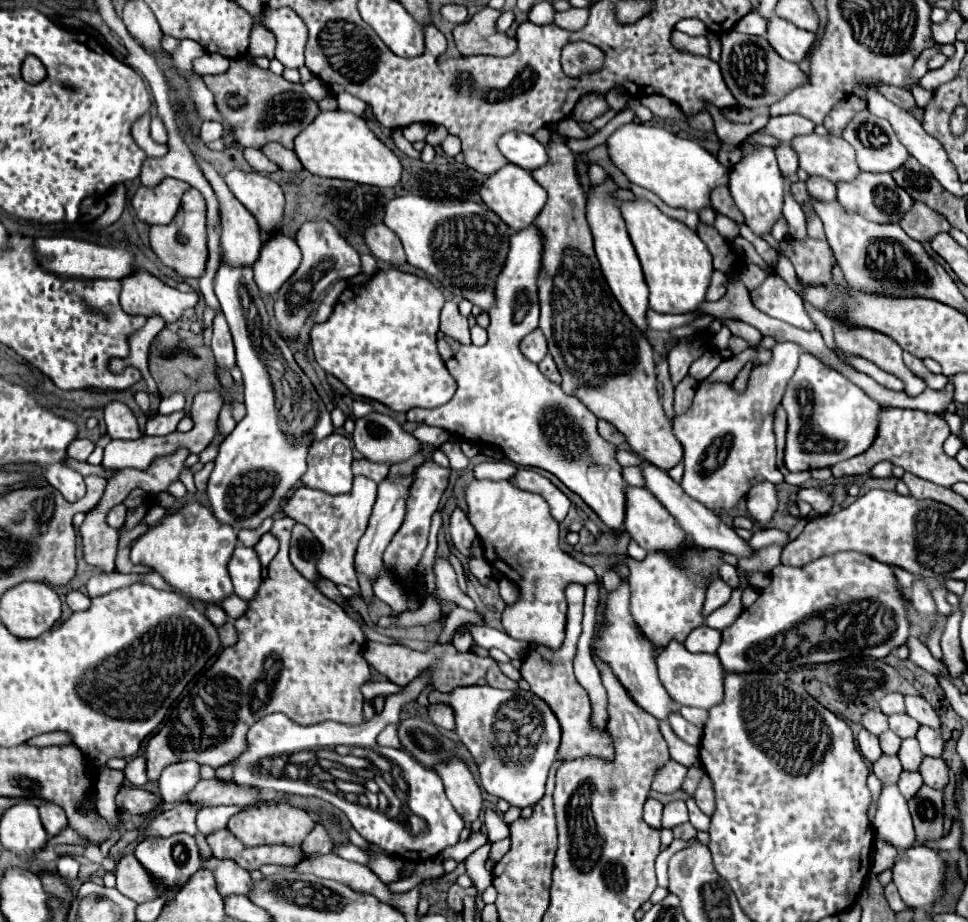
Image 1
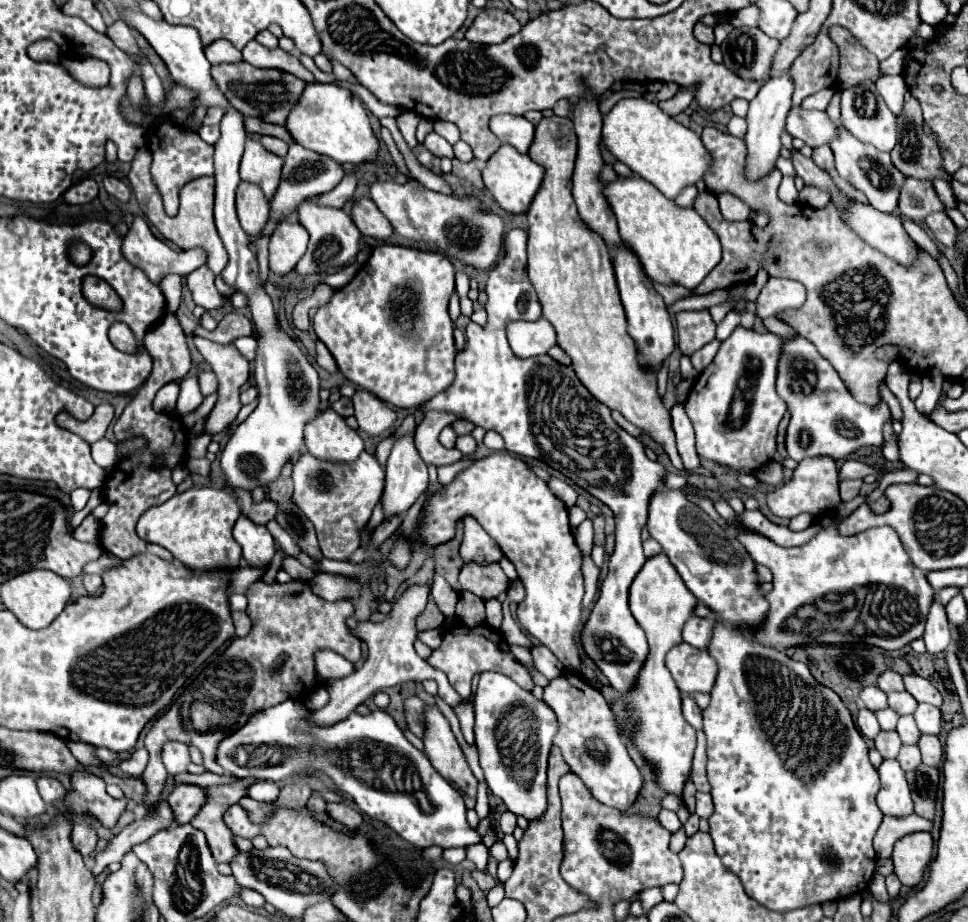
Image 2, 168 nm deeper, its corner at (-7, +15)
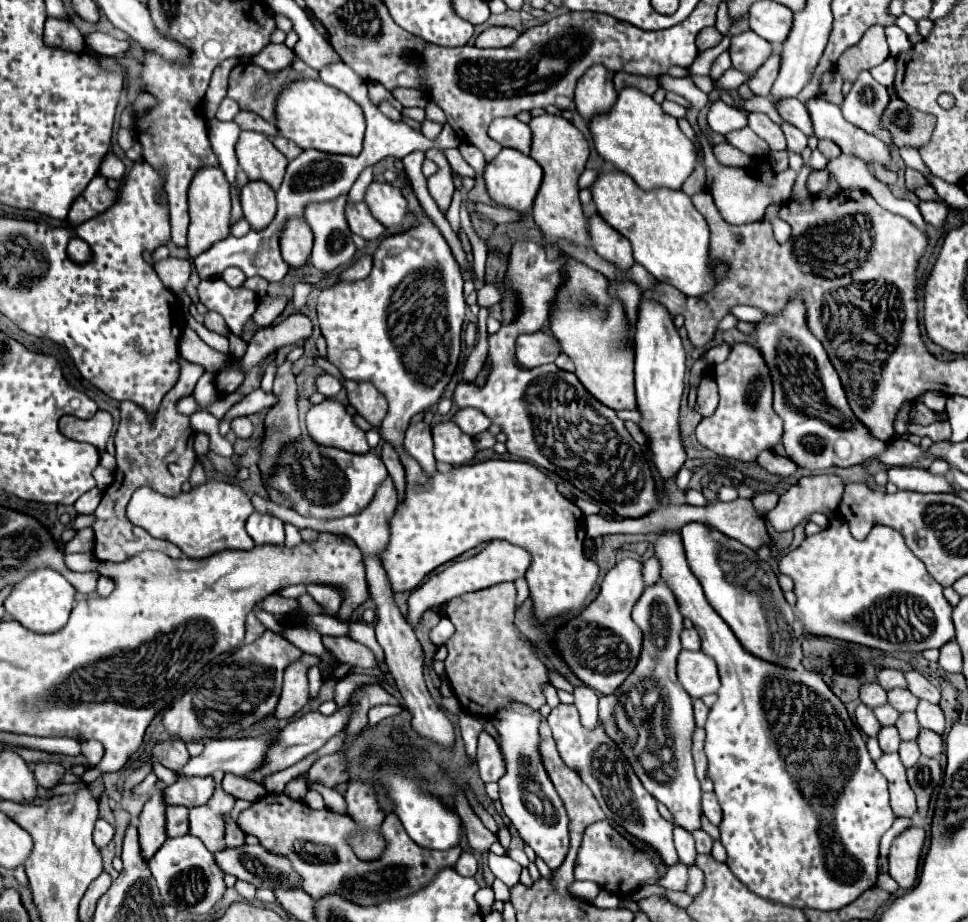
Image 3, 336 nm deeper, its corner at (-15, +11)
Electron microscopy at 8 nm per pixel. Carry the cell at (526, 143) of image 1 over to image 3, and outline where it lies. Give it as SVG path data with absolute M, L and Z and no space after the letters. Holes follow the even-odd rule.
M516 117L492 121L492 125L488 127L488 135L502 147L510 147L524 155L530 155L532 131L528 129L526 123L520 123Z

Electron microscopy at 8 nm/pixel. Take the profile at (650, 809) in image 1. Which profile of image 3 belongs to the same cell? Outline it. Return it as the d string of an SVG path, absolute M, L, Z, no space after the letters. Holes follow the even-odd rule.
M674 827L674 843L676 843L676 851L678 851L680 861L686 867L696 865L696 855L698 853L696 853L696 847L694 847L694 837L680 827Z

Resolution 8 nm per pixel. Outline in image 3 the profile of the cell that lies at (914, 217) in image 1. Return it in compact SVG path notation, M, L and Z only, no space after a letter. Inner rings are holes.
M906 167L906 187L908 187L908 191L912 191L914 187L920 187L920 185L926 185L926 177L920 171Z

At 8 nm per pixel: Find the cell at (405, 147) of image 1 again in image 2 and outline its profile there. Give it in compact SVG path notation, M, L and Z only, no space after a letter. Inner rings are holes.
M430 133L430 135L426 135L426 139L424 139L424 147L428 149L428 151L432 151L436 157L454 157L454 151L452 151L452 145L444 139L444 137L440 137L438 133Z

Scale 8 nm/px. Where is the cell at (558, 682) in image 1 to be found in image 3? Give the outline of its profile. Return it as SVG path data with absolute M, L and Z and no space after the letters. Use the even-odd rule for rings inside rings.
M558 705L552 709L548 717L556 749L562 757L562 761L580 773L580 779L592 789L596 801L604 809L610 823L620 825L624 831L628 831L632 837L644 841L650 849L656 851L660 861L670 869L678 863L674 841L672 841L672 829L674 825L662 819L662 815L656 809L656 799L642 787L640 779L632 771L628 759L618 749L618 745L604 733L604 727L598 723L594 731L580 725L578 709L574 705Z

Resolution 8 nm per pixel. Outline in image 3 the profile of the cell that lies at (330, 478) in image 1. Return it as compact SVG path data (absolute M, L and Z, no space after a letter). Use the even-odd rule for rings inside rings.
M324 399L312 405L306 413L306 427L310 437L320 445L346 449L350 453L368 453L370 445L366 433L354 423L352 415L338 401Z

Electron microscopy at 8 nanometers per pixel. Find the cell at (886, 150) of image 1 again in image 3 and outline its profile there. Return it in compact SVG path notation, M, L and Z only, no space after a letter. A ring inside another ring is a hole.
M868 71L860 73L860 77L854 81L850 93L844 97L842 113L844 117L854 123L856 127L864 129L866 133L876 135L886 145L890 143L890 133L880 127L880 117L888 105L890 97L886 93L886 87L876 83Z

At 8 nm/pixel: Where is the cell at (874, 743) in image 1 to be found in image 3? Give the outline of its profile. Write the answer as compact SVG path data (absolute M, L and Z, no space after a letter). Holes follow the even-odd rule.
M860 703L860 705L856 707L856 723L858 723L858 727L860 727L868 737L876 737L878 731L880 731L878 719L874 717L872 709L868 709L864 703Z

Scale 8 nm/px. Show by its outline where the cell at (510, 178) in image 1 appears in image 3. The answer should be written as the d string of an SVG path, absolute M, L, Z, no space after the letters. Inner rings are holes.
M502 149L484 169L484 181L488 187L488 195L502 207L528 213L532 209L534 197L542 183L542 167L528 155L518 153L516 149Z

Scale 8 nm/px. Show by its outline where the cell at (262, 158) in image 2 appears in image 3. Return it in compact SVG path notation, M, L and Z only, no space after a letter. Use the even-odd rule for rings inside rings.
M242 131L236 143L236 157L250 181L262 179L274 191L280 187L288 159L272 145L268 137L252 131Z

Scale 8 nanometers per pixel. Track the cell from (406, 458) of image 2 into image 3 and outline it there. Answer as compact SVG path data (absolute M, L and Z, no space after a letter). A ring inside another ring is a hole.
M426 421L410 423L410 427L406 431L404 447L414 459L418 459L418 463L422 465L424 471L428 471L428 473L436 471L436 461L432 455L432 433L430 433L430 425Z

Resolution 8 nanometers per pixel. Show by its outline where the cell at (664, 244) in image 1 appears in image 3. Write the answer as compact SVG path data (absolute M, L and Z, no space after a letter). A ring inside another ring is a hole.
M600 171L590 185L598 215L620 235L624 235L640 263L658 281L674 285L686 295L702 295L714 287L714 267L710 267L710 231L706 219L682 191L656 189L642 191L632 177L622 171Z

